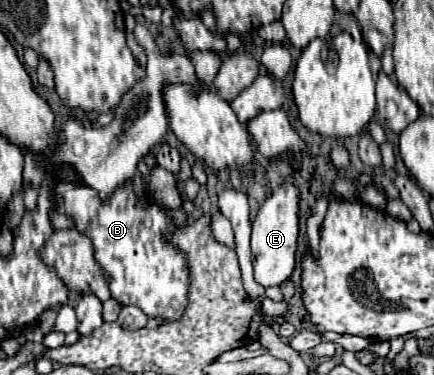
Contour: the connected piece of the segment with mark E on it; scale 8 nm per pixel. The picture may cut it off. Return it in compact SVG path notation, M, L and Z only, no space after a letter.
M285 183L275 189L263 205L259 207L253 219L253 233L251 233L251 251L253 251L253 269L255 281L263 287L281 285L285 279L291 277L295 269L295 253L297 253L297 235L299 235L299 203L301 193L293 183Z

